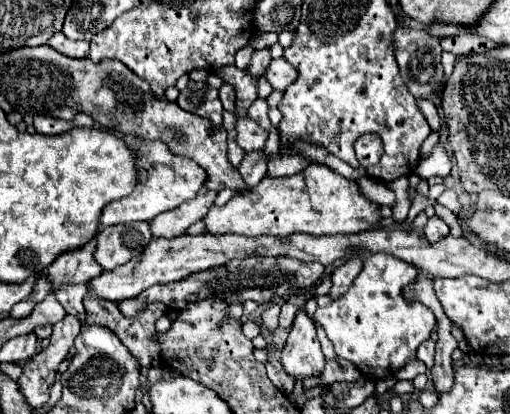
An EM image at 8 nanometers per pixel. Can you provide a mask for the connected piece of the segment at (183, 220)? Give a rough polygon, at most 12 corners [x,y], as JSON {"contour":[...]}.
{"contour":[[198,192],[150,222],[154,238],[176,238],[208,214],[214,192]]}

